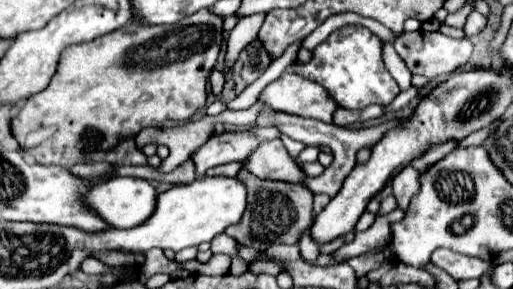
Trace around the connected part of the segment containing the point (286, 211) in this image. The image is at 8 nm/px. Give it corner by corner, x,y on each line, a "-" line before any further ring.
240,171
238,177
248,187
248,213
236,227
228,227
226,235
252,249
268,249
276,243
294,245
300,235
312,225
312,193
298,183
264,181
248,171

